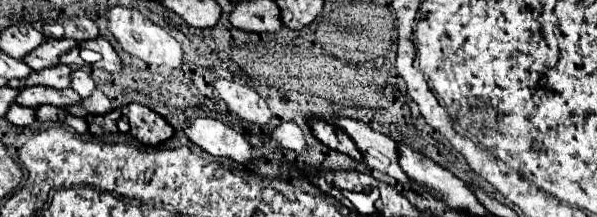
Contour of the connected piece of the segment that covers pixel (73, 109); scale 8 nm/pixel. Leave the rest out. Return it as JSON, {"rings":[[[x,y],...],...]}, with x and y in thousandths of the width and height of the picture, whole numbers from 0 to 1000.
{"rings":[[[162,410],[162,429],[156,429],[152,447],[139,456],[129,484],[119,484],[112,502],[116,521],[122,521],[126,539],[146,539],[146,530],[176,530],[189,512],[189,484],[183,465],[183,447],[176,447],[176,429],[169,410]]]}

